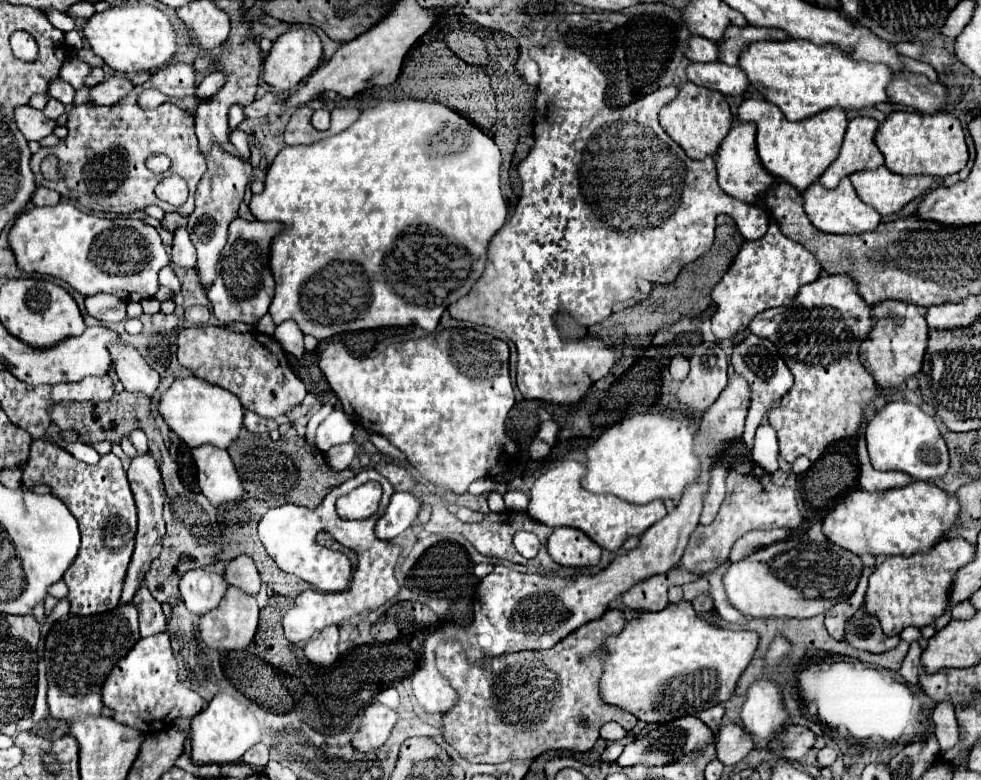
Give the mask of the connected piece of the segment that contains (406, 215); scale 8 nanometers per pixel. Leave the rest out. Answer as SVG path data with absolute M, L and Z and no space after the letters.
M401 99L401 101L383 101L377 107L365 109L351 127L345 131L321 139L311 145L287 145L267 169L265 191L261 195L253 195L249 209L261 221L279 221L285 225L283 233L279 233L273 241L271 249L271 269L275 277L275 297L269 307L269 313L277 323L285 319L297 321L303 333L315 335L315 339L327 339L337 333L361 331L361 329L377 329L377 327L407 327L417 325L425 331L435 331L443 311L481 279L487 265L487 247L491 237L503 227L507 219L507 205L501 195L501 149L497 143L475 123L467 121L455 109L441 105L437 101L425 99Z

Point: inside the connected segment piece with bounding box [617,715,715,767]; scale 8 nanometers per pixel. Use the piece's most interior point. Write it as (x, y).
(664, 745)

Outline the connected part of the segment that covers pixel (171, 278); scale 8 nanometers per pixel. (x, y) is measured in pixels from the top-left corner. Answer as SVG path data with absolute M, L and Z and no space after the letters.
M166 266L160 270L158 274L160 285L168 288L173 293L180 292L181 284L178 277L175 274L169 275L169 273L175 273L170 266Z

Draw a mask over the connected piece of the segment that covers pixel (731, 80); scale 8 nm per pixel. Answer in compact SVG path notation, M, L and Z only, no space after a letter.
M691 63L687 67L687 79L695 85L721 91L725 95L743 95L749 87L747 75L739 67L725 63Z

